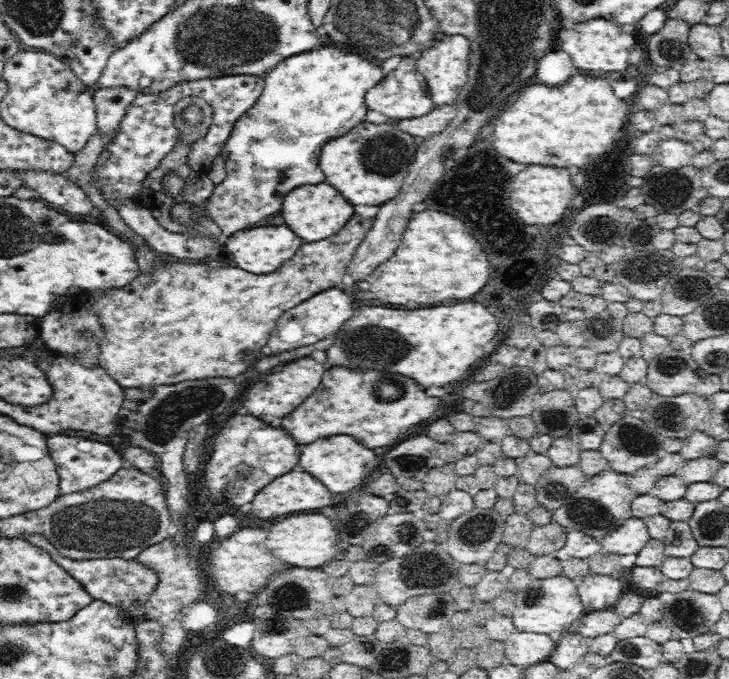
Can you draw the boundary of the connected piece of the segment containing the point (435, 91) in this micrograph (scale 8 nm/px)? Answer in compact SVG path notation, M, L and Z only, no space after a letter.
M443 33L434 42L434 46L424 50L422 57L416 61L416 68L429 86L435 107L455 105L459 92L468 80L470 52L470 41L464 36Z

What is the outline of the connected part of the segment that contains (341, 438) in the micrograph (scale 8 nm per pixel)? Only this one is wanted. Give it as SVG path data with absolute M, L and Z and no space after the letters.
M338 434L334 438L320 438L318 442L304 446L298 466L322 480L322 484L330 492L348 492L356 486L362 488L360 484L368 476L368 464L376 464L376 454L364 448L356 438L350 438L348 434Z

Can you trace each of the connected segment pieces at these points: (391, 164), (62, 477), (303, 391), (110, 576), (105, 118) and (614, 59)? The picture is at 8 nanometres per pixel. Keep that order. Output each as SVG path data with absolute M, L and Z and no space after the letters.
M362 121L348 134L328 142L320 156L320 168L328 182L340 190L352 204L380 206L398 195L408 166L416 158L417 147L413 136L402 132L395 121L374 124Z
M58 434L58 436L47 436L47 438L50 456L53 458L59 474L59 494L61 496L92 488L108 480L123 466L127 466L117 450L106 443L94 442L90 452L80 452L78 450L80 438L76 438L76 436L60 436Z
M312 357L300 358L282 366L280 372L268 374L264 380L256 382L250 390L248 390L248 398L244 402L244 406L248 408L248 414L264 420L264 422L272 422L276 418L284 418L286 414L290 414L294 408L298 408L322 382L322 374L324 368L322 364L318 364Z
M24 534L23 540L30 542L34 546L42 548L50 554L50 557L61 566L72 578L78 583L82 583L86 593L92 599L107 602L108 604L119 607L124 613L132 608L132 606L140 606L146 604L146 600L154 593L158 587L159 579L154 570L150 567L137 562L136 559L125 560L124 558L102 558L98 560L71 560L65 558L58 550L40 534Z
M124 86L120 88L100 88L93 93L96 108L97 128L105 142L110 142L118 130L122 118L138 92Z
M590 20L576 24L572 30L562 30L558 34L558 44L564 52L572 56L572 62L580 70L596 72L622 72L628 68L628 56L634 46L632 34L626 34L620 26L608 20Z

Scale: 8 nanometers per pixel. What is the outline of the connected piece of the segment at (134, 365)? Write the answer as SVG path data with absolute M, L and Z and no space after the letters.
M354 214L346 226L342 227L342 230L338 231L338 234L334 234L332 238L326 238L322 242L312 242L312 244L304 244L298 254L282 264L278 270L270 272L270 274L260 274L260 276L254 276L242 268L212 268L208 274L206 274L206 264L186 264L186 260L176 260L175 263L156 263L155 269L151 273L140 273L130 284L123 286L122 288L115 288L107 293L102 293L100 298L96 299L96 302L91 306L95 315L98 316L98 321L102 325L104 330L104 337L99 340L99 365L106 370L106 372L120 383L124 389L139 388L140 390L148 390L150 386L160 385L174 385L182 380L202 380L202 378L214 378L214 376L222 376L222 378L234 378L242 372L246 372L256 360L258 356L262 354L262 346L268 342L268 336L272 332L272 328L276 326L278 318L290 310L293 306L298 306L303 300L313 297L314 294L321 293L322 291L334 288L336 286L342 286L342 278L347 273L347 266L354 256L354 252L358 248L358 245L364 240L366 233L372 226L373 218L362 219L358 214Z

